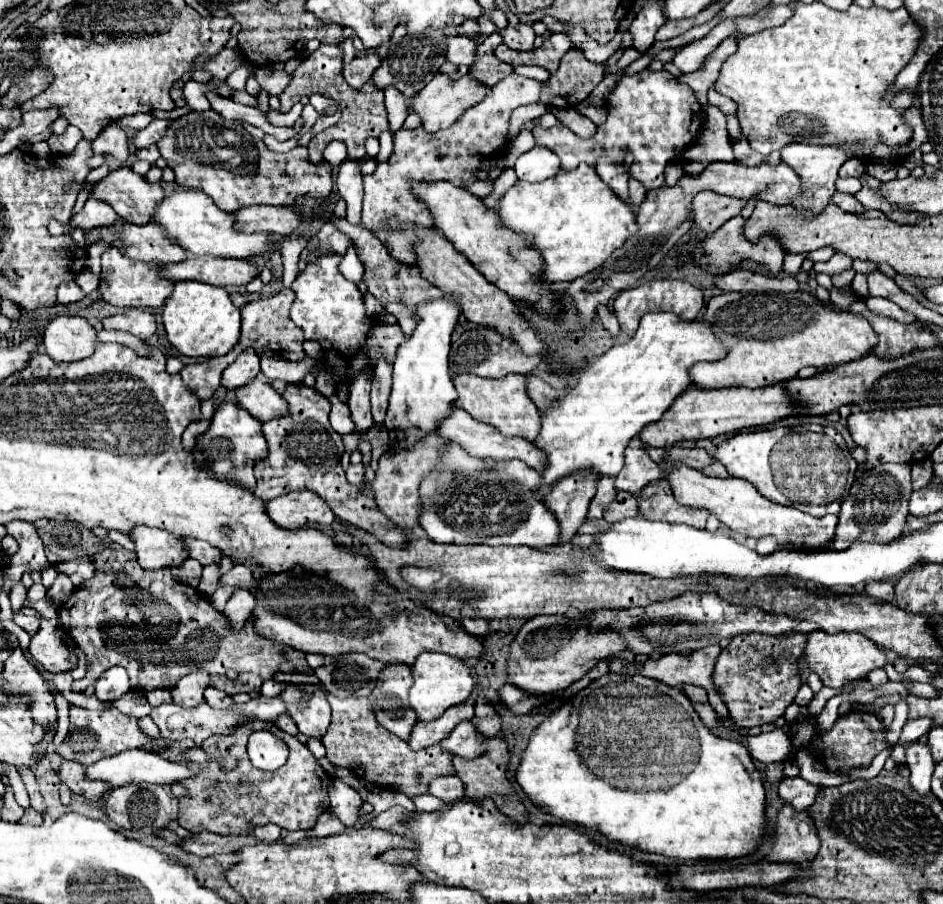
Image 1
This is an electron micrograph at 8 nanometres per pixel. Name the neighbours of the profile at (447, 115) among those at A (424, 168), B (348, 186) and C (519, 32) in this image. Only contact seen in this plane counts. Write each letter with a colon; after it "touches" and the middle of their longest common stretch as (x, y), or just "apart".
A: touches (458, 117)
B: apart
C: apart

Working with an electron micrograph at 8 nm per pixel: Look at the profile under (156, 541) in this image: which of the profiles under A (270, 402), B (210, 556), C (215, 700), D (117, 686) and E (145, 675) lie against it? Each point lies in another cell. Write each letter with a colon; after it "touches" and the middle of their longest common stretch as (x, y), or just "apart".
A: apart
B: touches (185, 547)
C: apart
D: apart
E: touches (149, 568)

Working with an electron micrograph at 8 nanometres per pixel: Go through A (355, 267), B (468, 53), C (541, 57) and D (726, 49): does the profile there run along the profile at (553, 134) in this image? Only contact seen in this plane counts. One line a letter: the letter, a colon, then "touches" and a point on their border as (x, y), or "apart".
A: apart
B: apart
C: apart
D: touches (692, 90)

